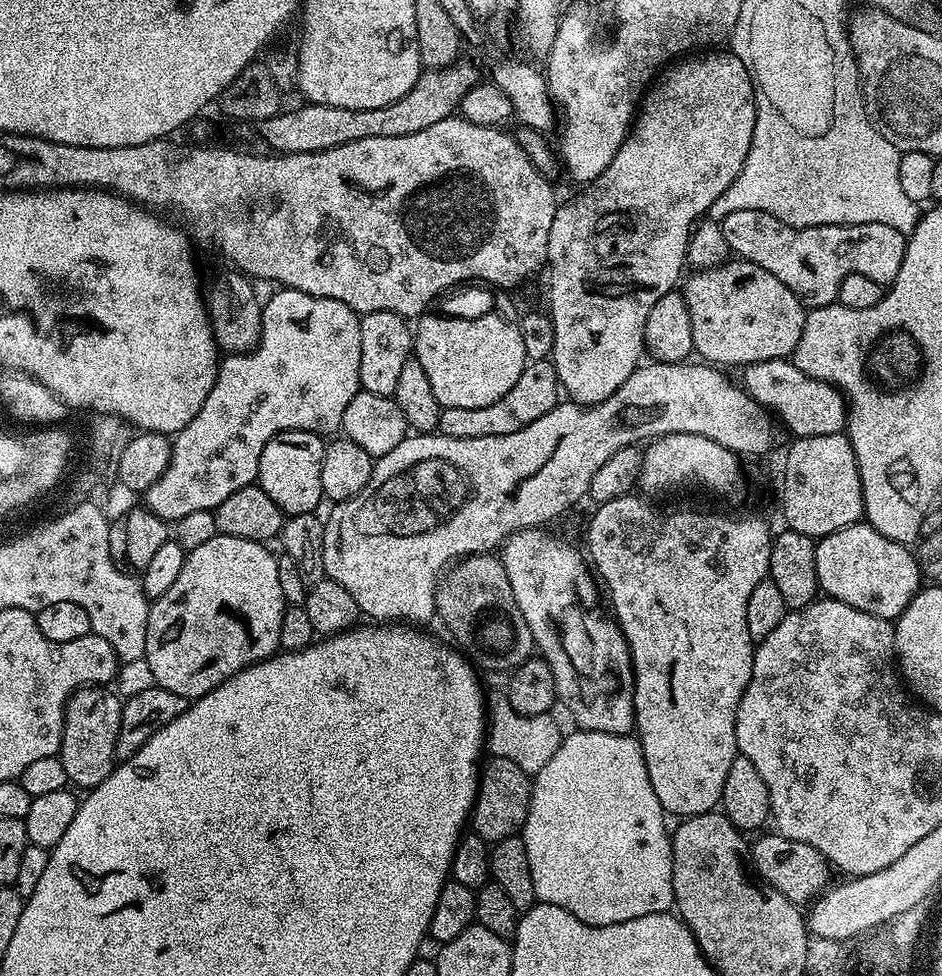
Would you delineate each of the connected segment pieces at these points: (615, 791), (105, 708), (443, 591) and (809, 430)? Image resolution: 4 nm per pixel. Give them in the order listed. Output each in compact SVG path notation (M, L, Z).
M572 730L560 741L558 750L554 750L554 758L542 766L542 770L534 773L530 810L526 814L526 822L522 829L526 858L530 858L530 878L534 878L534 894L542 904L562 906L574 918L594 926L610 926L618 922L630 922L630 918L642 918L646 914L667 912L673 907L672 898L672 837L670 828L664 825L666 813L662 802L658 802L658 794L654 794L654 786L650 786L650 774L646 770L646 758L642 754L642 746L635 735L619 736L618 734L602 734L601 732L585 732Z
M89 686L80 688L72 693L64 707L64 729L62 730L62 742L58 753L62 766L66 766L66 774L73 785L91 790L99 786L106 777L112 773L116 757L116 743L120 734L121 721L121 697L112 693L113 689L108 686Z
M479 552L476 556L466 556L455 561L441 575L440 583L436 586L436 616L456 639L455 647L463 652L477 669L485 668L488 672L508 674L533 655L530 626L526 626L526 618L522 610L518 610L518 602L514 602L514 590L510 590L510 578L506 578L504 561L499 555Z
M791 359L748 364L742 368L742 374L742 387L762 407L768 409L781 425L784 423L793 432L793 437L821 436L845 431L850 420L850 408L843 391L835 388L833 384L810 378L810 374L802 374L802 370L798 370L798 366Z

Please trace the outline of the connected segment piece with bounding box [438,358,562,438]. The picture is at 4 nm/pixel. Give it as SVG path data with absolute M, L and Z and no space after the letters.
M551 359L534 360L525 363L518 382L514 382L514 386L506 390L498 402L490 402L490 406L454 406L443 409L438 432L439 435L450 438L486 438L514 434L514 430L522 430L530 426L530 422L538 422L542 414L550 414L550 410L554 410L561 400L560 379Z

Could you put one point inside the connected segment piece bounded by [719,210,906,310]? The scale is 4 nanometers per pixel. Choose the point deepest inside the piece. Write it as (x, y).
(812, 262)

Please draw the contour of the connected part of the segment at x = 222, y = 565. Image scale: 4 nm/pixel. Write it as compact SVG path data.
M217 535L210 538L210 542L206 542L202 546L198 546L198 550L187 553L184 557L184 565L182 571L178 573L178 578L174 578L174 586L170 586L170 590L166 590L166 594L162 594L157 600L151 601L148 609L148 625L146 626L146 654L143 663L148 664L148 672L153 676L155 687L170 690L170 694L178 694L183 700L193 701L200 696L210 694L210 690L214 690L218 686L222 686L222 682L226 682L234 674L238 674L244 668L257 664L270 656L277 655L280 643L278 642L278 633L282 630L282 614L286 607L286 601L282 594L282 586L278 582L278 562L271 547L265 546L259 540L247 540L246 538L234 538L233 536Z

